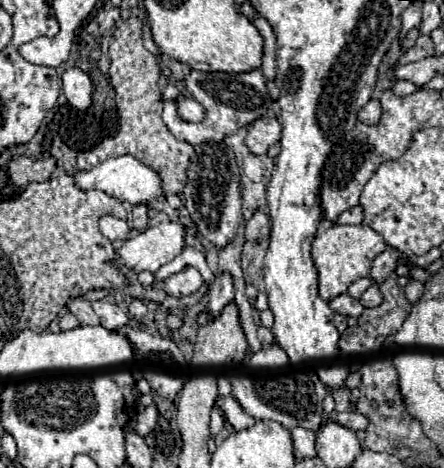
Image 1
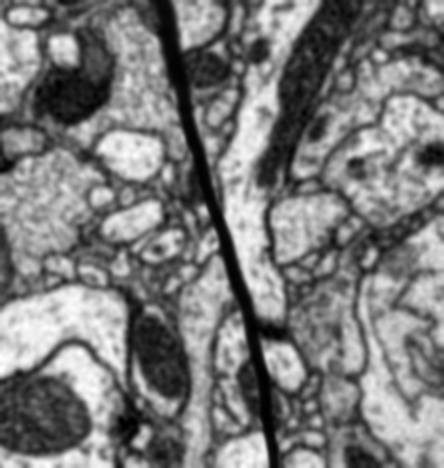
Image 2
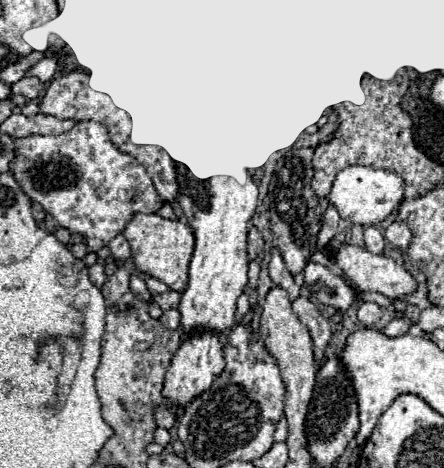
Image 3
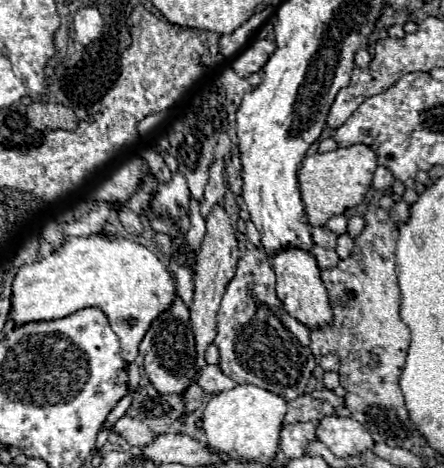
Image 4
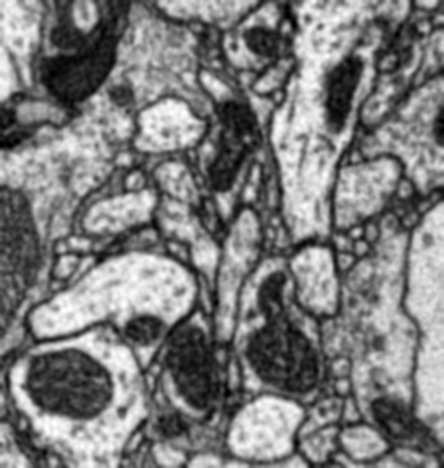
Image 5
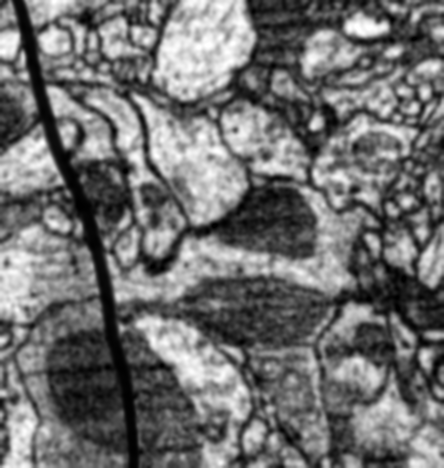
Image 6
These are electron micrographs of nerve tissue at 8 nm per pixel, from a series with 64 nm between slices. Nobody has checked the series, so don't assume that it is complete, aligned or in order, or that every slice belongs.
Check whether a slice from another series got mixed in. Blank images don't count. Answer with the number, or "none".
6

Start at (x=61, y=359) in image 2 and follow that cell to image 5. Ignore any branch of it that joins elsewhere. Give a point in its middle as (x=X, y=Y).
(x=83, y=398)

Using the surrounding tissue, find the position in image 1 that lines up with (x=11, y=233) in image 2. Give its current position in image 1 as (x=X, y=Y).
(x=25, y=266)

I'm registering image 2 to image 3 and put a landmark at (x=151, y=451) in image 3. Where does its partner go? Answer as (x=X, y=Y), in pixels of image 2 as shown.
(x=316, y=428)

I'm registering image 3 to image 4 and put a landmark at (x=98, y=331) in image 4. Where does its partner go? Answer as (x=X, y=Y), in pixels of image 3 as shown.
(x=400, y=416)

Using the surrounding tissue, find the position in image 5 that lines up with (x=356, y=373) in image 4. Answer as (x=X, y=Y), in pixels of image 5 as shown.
(x=367, y=371)

